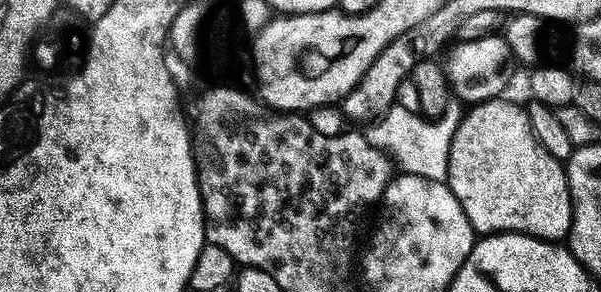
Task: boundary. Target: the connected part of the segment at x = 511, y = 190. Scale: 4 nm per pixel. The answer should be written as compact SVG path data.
M505 99L482 100L472 107L474 108L472 111L470 109L464 115L450 148L449 175L447 179L449 189L455 194L455 198L459 198L459 206L463 206L463 214L467 214L474 233L522 232L524 236L534 236L537 240L564 241L568 237L569 227L573 221L573 199L569 193L569 179L565 173L565 164L562 161L556 160L551 154L547 154L547 150L543 150L543 146L539 146L539 138L535 138L535 134L531 130L528 111L522 105L520 108L519 105L512 104L511 101Z

